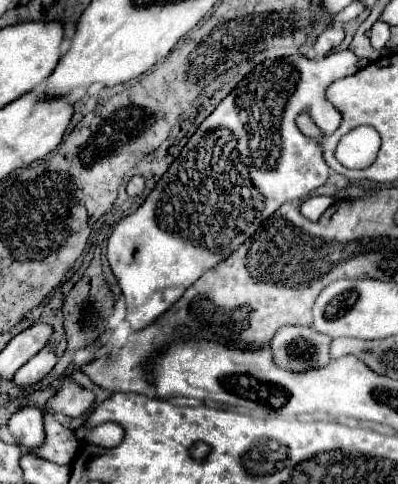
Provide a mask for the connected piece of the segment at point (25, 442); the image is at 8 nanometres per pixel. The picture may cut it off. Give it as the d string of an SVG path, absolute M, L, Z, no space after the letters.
M26 405L18 409L8 419L10 431L18 437L18 445L24 453L32 451L34 447L40 447L44 443L44 423L42 423L42 411L34 405Z

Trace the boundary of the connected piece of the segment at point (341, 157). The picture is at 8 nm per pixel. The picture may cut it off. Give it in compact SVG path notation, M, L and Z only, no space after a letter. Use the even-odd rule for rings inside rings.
M356 127L344 135L336 147L338 161L348 169L366 169L376 161L380 149L378 131L372 127Z

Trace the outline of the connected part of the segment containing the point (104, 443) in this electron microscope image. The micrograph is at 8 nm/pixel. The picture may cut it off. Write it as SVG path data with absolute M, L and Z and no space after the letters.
M102 423L98 427L82 426L75 431L75 434L79 441L88 441L100 447L116 447L124 437L124 429L116 423Z

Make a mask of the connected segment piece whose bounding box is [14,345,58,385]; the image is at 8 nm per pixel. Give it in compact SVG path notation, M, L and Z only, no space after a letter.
M46 345L26 365L22 365L22 369L18 369L18 373L14 375L14 383L32 385L32 383L40 381L42 377L46 377L50 373L50 369L56 365L56 361L58 359L54 355L54 345Z

